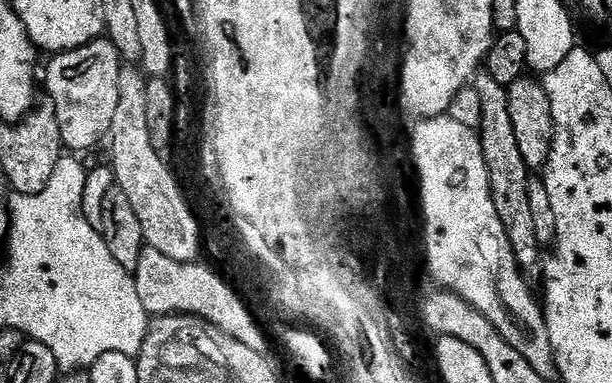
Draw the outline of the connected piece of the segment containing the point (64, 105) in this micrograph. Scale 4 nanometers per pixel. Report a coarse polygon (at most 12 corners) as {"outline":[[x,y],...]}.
{"outline":[[109,38],[60,52],[46,92],[63,149],[105,141],[124,61]]}

